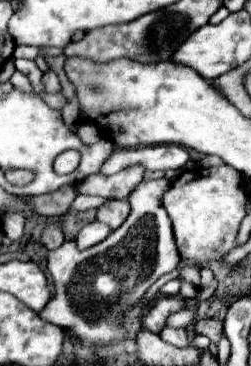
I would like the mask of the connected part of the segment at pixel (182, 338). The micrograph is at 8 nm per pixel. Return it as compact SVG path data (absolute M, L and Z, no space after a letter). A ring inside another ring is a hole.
M164 326L164 330L160 332L160 338L162 338L164 342L170 342L170 344L178 346L178 348L184 348L184 346L190 344L190 340L188 340L188 330L184 330L184 328Z

